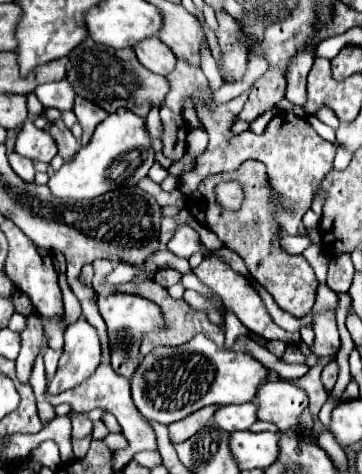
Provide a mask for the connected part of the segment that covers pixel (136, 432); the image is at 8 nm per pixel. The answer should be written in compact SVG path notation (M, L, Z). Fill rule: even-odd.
M100 365L94 373L94 377L90 377L88 381L84 381L82 385L74 387L72 391L64 391L56 397L56 403L68 403L72 407L72 411L76 413L86 413L93 409L104 409L110 411L118 423L122 425L122 433L124 435L106 435L104 443L116 451L116 449L124 449L124 443L128 439L130 449L132 451L142 451L142 449L150 449L150 451L158 451L156 445L156 433L152 429L152 425L140 415L140 411L134 407L132 397L130 397L130 381L126 381L126 377L118 377L118 373L114 373L114 369L110 365ZM126 437L126 439L124 439Z

